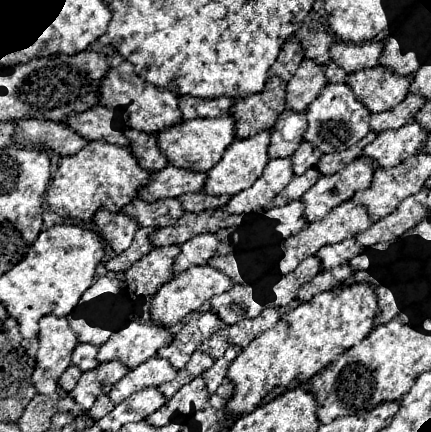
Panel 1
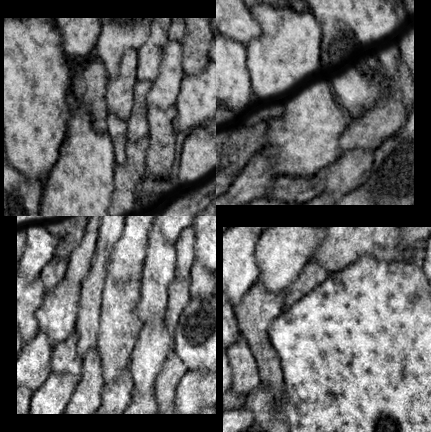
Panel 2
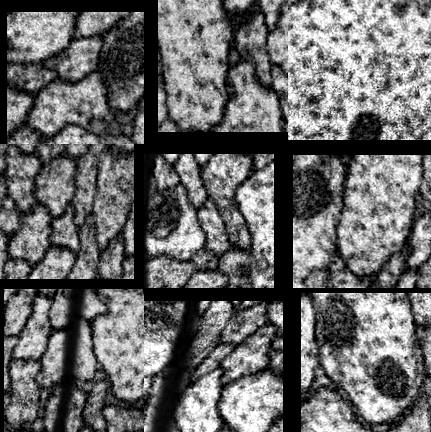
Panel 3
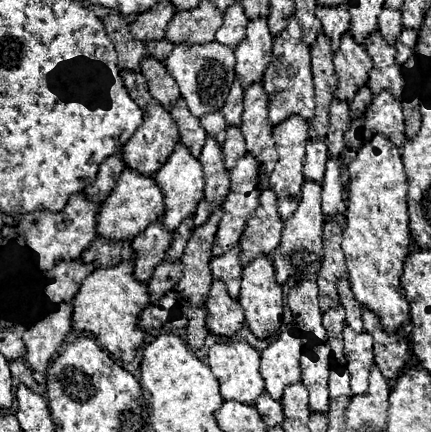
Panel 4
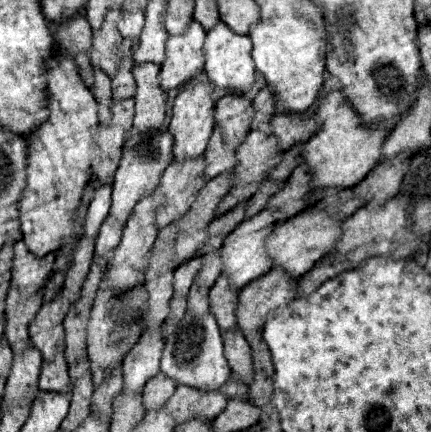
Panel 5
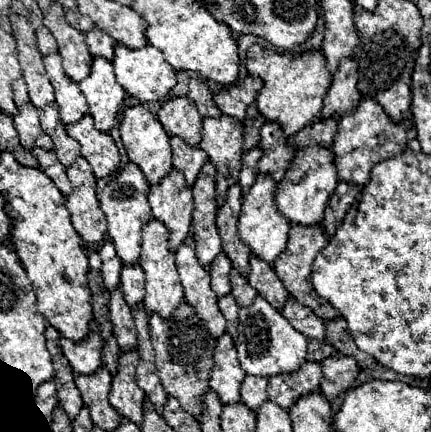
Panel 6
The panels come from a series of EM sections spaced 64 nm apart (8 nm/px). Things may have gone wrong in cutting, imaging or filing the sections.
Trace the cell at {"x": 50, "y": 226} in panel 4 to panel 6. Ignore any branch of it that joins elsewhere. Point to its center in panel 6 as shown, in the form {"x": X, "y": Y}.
{"x": 367, "y": 138}

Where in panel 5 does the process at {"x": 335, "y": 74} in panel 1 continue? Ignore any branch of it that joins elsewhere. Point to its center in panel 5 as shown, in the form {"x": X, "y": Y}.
{"x": 234, "y": 389}

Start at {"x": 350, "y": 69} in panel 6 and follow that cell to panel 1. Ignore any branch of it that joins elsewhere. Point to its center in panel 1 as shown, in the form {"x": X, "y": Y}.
{"x": 100, "y": 122}

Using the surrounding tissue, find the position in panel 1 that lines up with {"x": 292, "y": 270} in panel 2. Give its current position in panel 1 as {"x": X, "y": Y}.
{"x": 199, "y": 123}

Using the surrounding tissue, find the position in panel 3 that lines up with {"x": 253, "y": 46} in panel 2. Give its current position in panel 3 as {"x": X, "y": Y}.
{"x": 101, "y": 324}

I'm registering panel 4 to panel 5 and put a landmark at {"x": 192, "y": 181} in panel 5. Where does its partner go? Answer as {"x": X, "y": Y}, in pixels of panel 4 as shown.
{"x": 246, "y": 245}

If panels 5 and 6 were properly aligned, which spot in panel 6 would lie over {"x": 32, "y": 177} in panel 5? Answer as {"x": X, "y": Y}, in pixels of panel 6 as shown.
{"x": 38, "y": 277}

